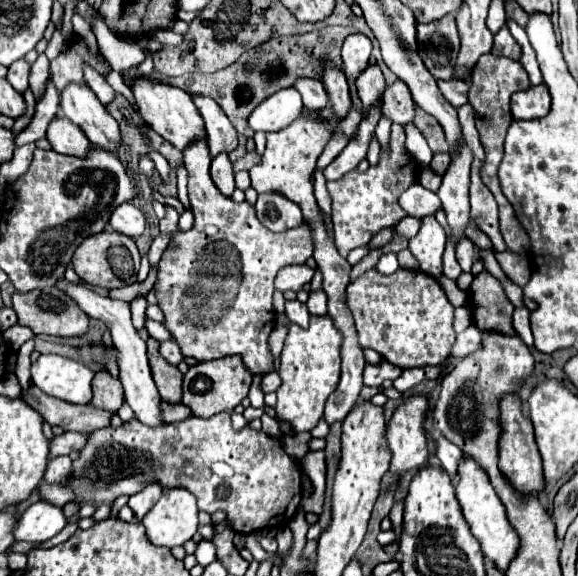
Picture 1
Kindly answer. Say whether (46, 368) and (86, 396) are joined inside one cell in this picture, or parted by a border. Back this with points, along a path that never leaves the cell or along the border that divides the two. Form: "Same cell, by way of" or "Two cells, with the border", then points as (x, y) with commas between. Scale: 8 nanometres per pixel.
Same cell, by way of (64, 383)

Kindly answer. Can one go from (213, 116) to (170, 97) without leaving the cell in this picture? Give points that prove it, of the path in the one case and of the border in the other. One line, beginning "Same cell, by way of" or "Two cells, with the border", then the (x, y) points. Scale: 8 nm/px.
Two cells, with the border (193, 95), (194, 104), (196, 105), (196, 108), (198, 108), (199, 113), (202, 115), (203, 118), (203, 125), (205, 125), (207, 139)

